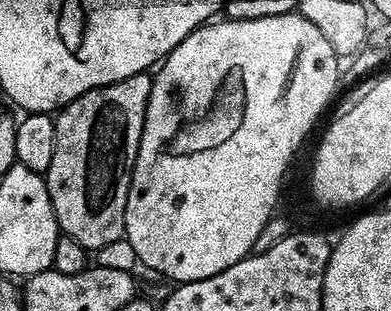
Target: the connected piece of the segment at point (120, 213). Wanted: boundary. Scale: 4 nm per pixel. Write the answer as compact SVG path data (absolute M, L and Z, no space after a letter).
M145 73L128 76L124 80L100 88L92 88L67 106L63 106L54 118L56 153L52 155L52 164L48 164L44 175L48 196L52 200L59 231L65 237L79 242L87 251L102 250L113 242L123 241L126 232L128 188L140 148L140 136L153 83L153 77Z

